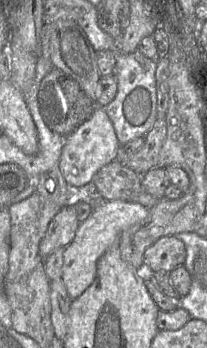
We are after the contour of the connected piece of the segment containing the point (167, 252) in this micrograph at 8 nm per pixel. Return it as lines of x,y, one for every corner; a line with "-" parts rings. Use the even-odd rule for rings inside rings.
173,235
162,236
144,252
144,266
147,272
171,272
184,265
185,259
185,244

